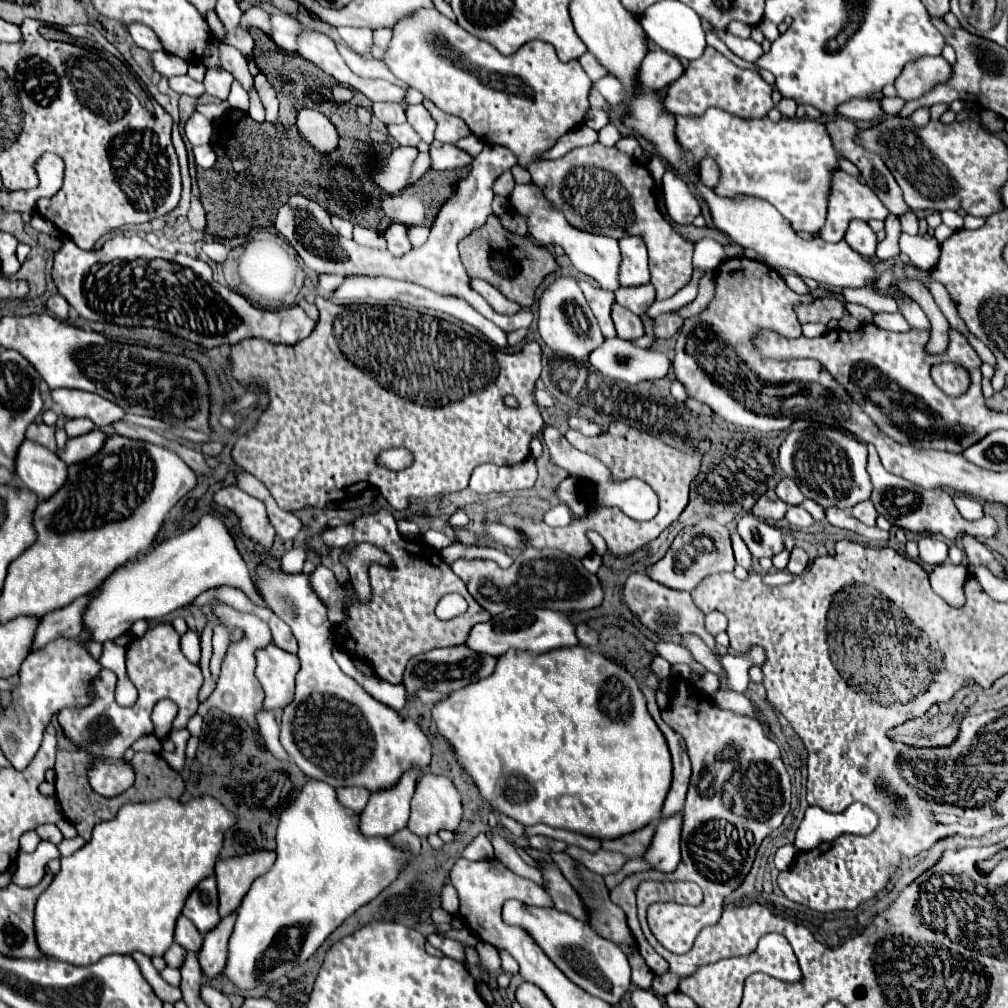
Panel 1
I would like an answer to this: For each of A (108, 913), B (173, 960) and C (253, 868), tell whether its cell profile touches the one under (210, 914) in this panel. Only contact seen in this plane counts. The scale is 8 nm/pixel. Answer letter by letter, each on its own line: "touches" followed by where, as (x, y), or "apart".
A: touches (191, 890)
B: apart
C: touches (217, 895)

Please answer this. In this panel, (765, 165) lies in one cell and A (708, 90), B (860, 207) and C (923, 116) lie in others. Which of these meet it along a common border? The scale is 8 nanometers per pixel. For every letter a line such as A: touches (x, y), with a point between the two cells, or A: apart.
A: touches (725, 111)
B: touches (828, 201)
C: apart

